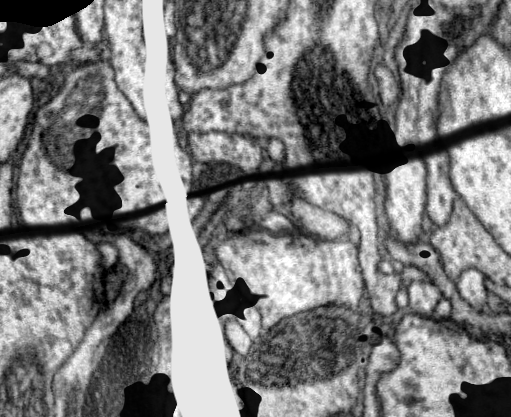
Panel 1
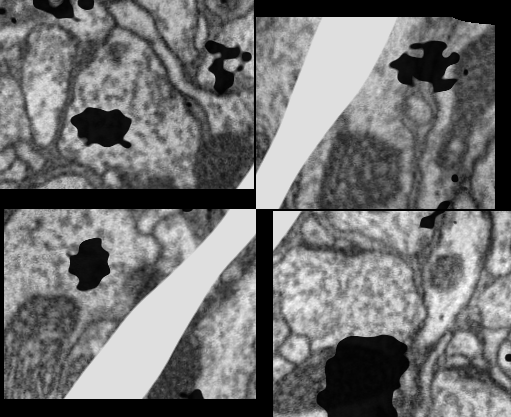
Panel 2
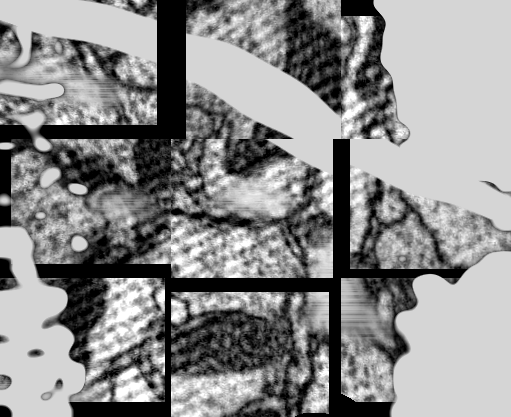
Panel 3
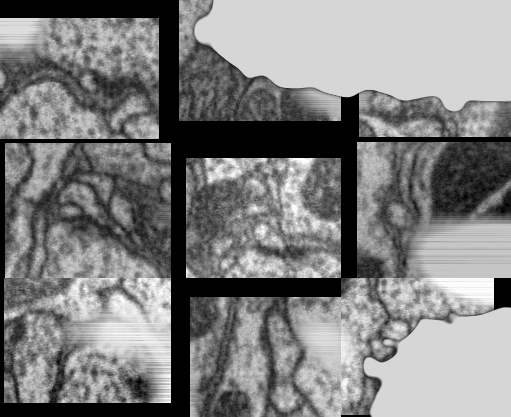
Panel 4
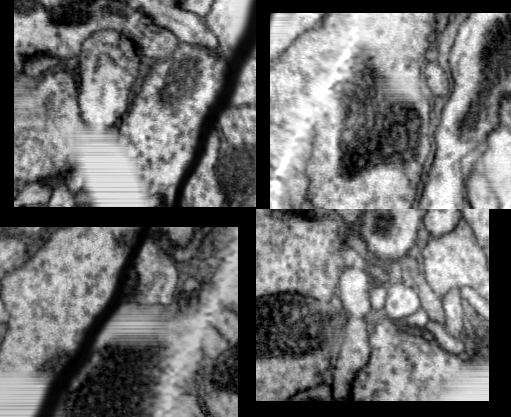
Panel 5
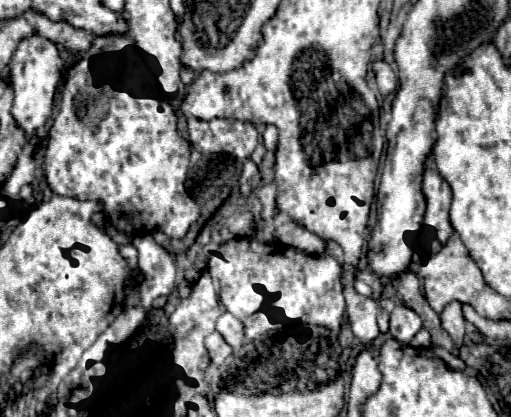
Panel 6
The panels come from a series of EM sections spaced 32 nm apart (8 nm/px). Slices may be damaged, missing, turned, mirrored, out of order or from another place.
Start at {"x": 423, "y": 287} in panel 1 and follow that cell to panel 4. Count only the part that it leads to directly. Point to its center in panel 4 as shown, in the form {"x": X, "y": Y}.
{"x": 73, "y": 192}

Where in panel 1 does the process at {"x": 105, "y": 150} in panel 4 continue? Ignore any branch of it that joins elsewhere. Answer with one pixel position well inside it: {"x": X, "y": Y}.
{"x": 465, "y": 242}

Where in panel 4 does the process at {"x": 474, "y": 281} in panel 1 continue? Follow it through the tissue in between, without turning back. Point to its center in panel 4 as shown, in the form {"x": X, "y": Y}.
{"x": 121, "y": 209}

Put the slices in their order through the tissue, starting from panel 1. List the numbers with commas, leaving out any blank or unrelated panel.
1, 6, 5, 3, 2, 4

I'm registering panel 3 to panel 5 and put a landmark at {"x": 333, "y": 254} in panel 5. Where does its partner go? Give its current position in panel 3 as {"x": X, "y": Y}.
{"x": 278, "y": 261}

